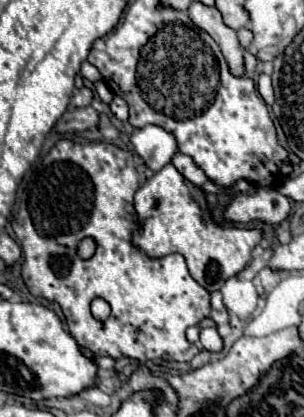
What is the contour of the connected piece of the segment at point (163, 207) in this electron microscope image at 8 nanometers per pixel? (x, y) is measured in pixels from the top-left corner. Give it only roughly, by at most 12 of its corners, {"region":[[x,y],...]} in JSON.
{"region":[[163,166],[135,194],[133,244],[183,254],[219,290],[263,230],[215,224],[205,192]]}

